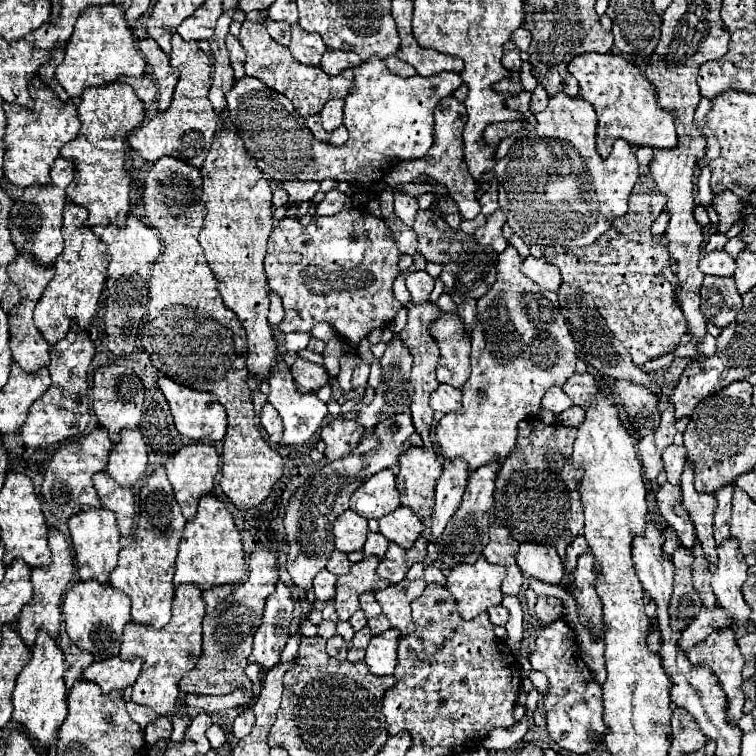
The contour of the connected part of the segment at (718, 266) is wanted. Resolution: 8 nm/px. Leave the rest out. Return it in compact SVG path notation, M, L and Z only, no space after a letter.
M724 250L708 252L700 258L700 270L708 276L732 276L734 268L734 260Z

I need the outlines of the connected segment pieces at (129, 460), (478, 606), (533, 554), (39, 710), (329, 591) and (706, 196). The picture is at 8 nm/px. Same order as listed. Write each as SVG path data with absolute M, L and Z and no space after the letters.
M122 430L120 442L112 446L106 472L122 486L134 486L146 476L148 452L138 430Z
M484 556L476 564L456 566L446 582L458 604L458 612L464 620L476 618L480 612L502 602L500 584L506 568L486 562Z
M524 542L518 550L518 566L524 576L538 578L548 584L560 584L564 576L564 564L554 548Z
M40 632L32 648L30 662L24 666L24 670L16 678L16 690L12 696L14 698L12 722L20 724L24 732L28 732L38 742L40 748L48 748L56 742L58 730L68 714L64 670L66 670L66 664L64 664L62 650L46 632Z
M322 568L322 572L318 572L314 578L314 594L316 600L332 600L336 594L336 576L326 568Z
M700 168L698 184L696 184L696 202L702 206L712 206L712 190L710 190L710 168Z

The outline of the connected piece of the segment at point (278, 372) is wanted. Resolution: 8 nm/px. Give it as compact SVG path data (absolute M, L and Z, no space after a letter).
M282 360L274 366L268 382L270 382L268 402L278 410L280 418L284 420L282 444L284 446L302 446L302 444L306 444L306 440L310 440L316 434L316 430L324 424L324 418L328 416L326 404L314 392L300 392L296 388L296 382L294 382L286 362L282 362Z

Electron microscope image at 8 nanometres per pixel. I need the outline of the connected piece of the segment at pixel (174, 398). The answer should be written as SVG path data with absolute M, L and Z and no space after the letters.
M166 376L158 378L158 388L162 390L166 402L170 404L170 412L174 416L174 424L176 430L190 440L222 440L226 434L226 412L222 410L218 398L214 398L214 394L210 392L200 392L187 386L182 386Z

